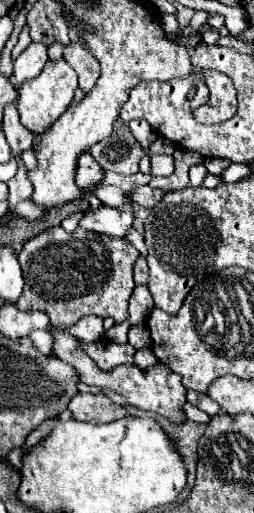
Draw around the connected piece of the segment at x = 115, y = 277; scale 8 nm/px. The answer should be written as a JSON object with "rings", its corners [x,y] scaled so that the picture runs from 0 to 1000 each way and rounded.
{"rings":[[[244,442],[181,446],[102,470],[71,493],[94,528],[94,567],[63,598],[87,606],[173,606],[205,634],[244,641],[299,634],[346,614],[441,618],[457,630],[480,630],[504,622],[504,583],[528,563],[520,520],[543,501],[543,485],[488,462],[417,462],[331,446],[283,454],[260,454]]]}

